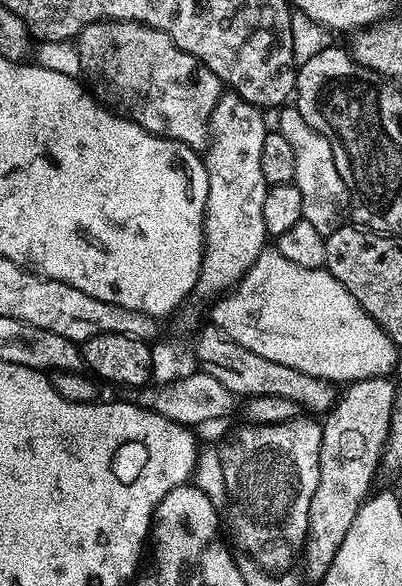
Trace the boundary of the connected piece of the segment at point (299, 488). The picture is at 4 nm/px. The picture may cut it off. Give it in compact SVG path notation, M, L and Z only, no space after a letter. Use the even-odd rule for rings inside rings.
M300 417L277 425L242 426L218 448L227 490L225 515L231 518L248 556L264 569L283 569L307 542L309 504L319 480L323 425Z

